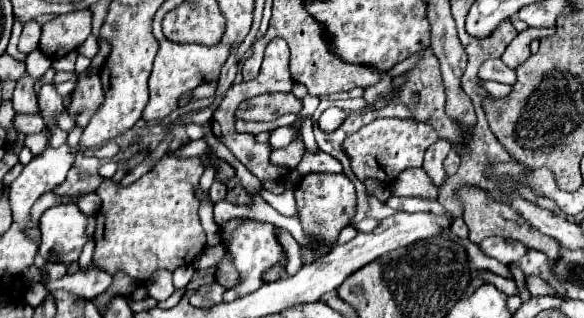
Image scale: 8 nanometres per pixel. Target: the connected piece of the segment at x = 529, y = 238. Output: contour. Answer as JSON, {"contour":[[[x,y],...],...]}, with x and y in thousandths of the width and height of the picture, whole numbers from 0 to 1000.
{"contour":[[[793,585],[789,604],[786,604],[786,623],[796,648],[796,679],[793,686],[796,686],[796,704],[803,711],[803,755],[810,767],[824,767],[824,755],[837,748],[837,742],[858,742],[858,748],[889,755],[913,786],[926,786],[926,792],[937,799],[940,818],[957,818],[961,774],[954,767],[954,755],[947,755],[943,742],[933,742],[923,723],[909,717],[909,704],[902,704],[902,692],[896,692],[896,679],[889,679],[889,667],[882,667],[872,642],[844,635],[844,629],[837,629],[834,604],[827,604],[820,591],[807,591],[807,585]]]}

